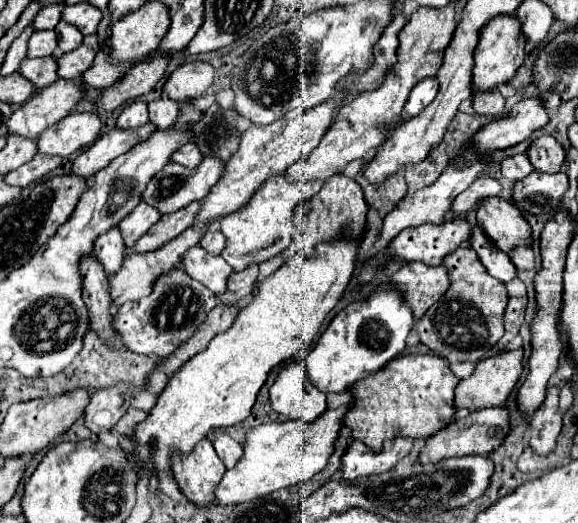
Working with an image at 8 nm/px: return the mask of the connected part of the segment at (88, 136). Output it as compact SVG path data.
M95 112L69 114L37 138L37 154L65 158L85 146L91 146L97 140L99 130L101 120Z

